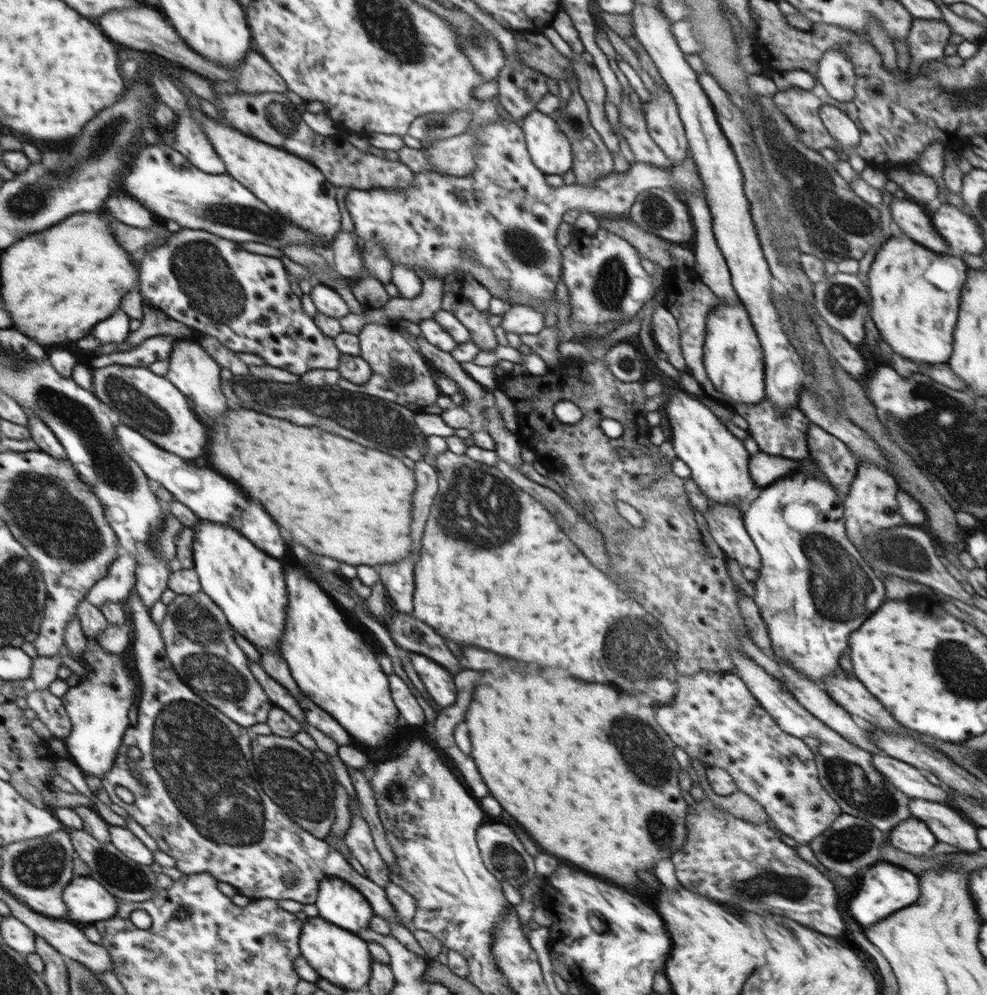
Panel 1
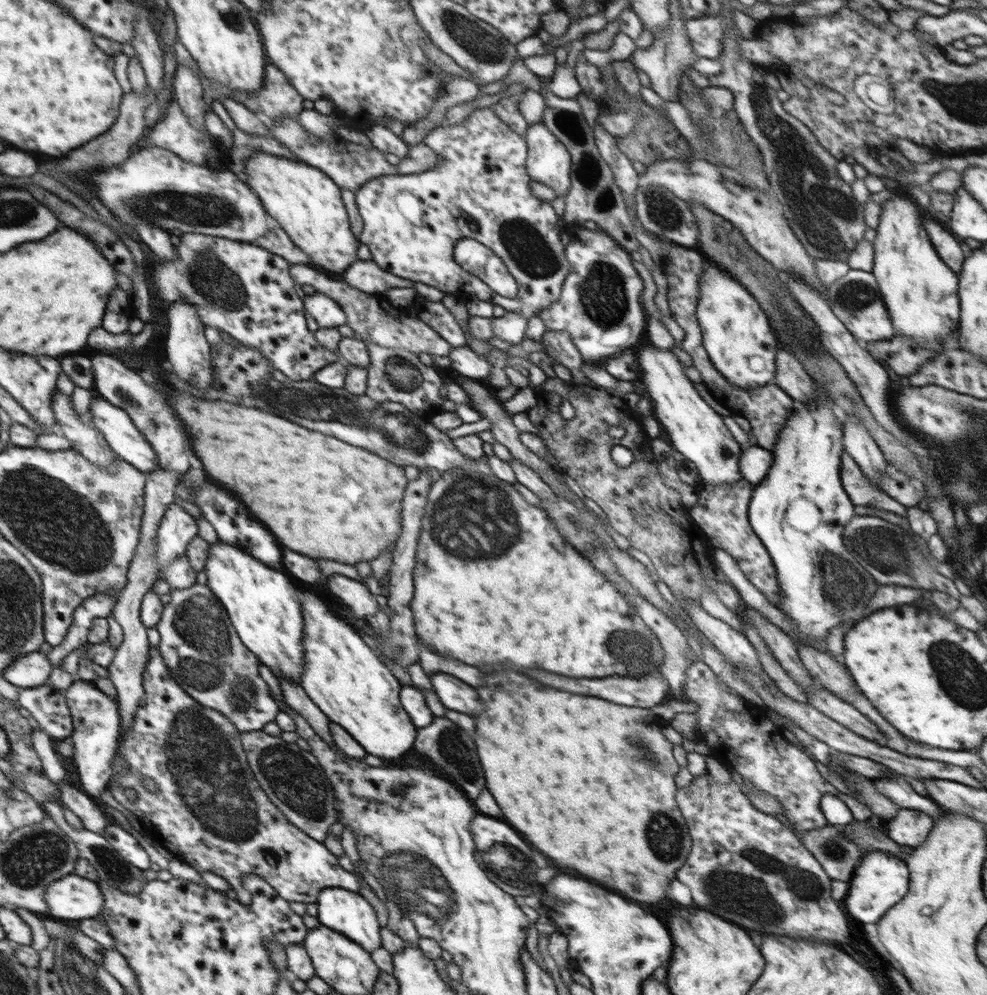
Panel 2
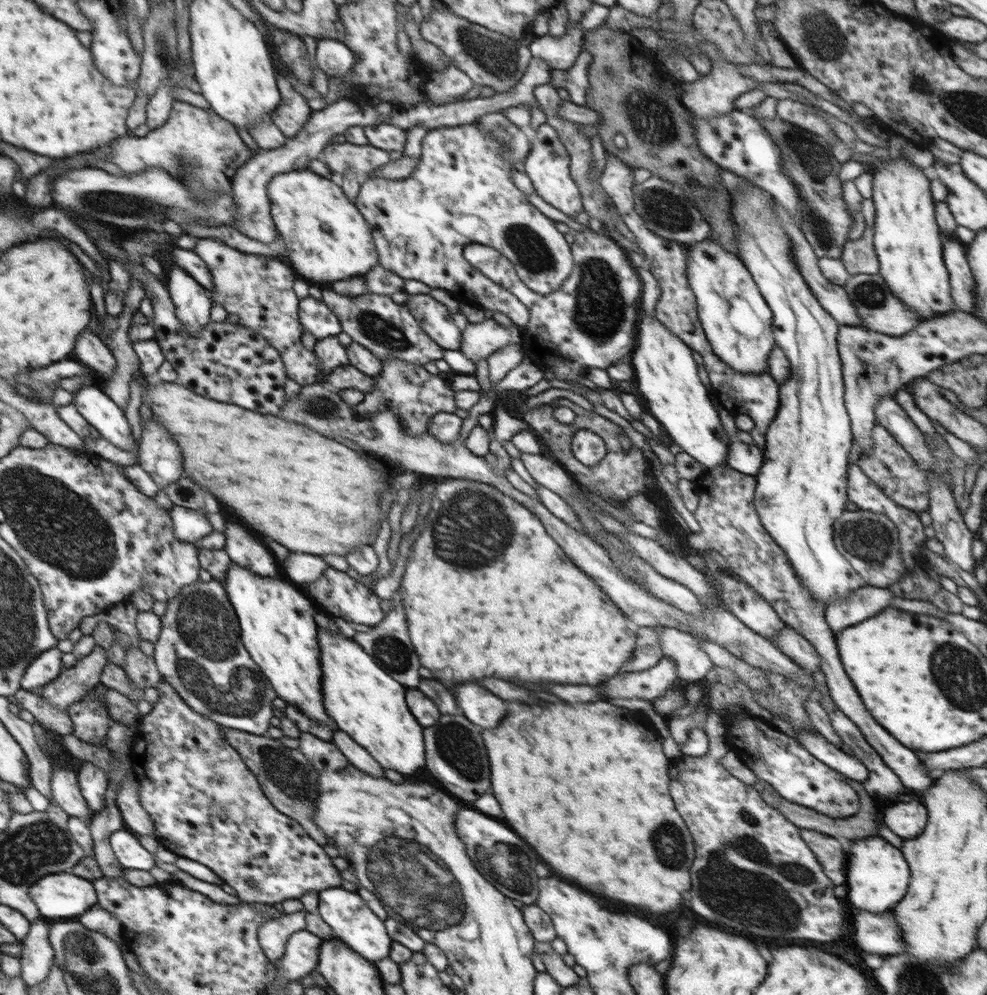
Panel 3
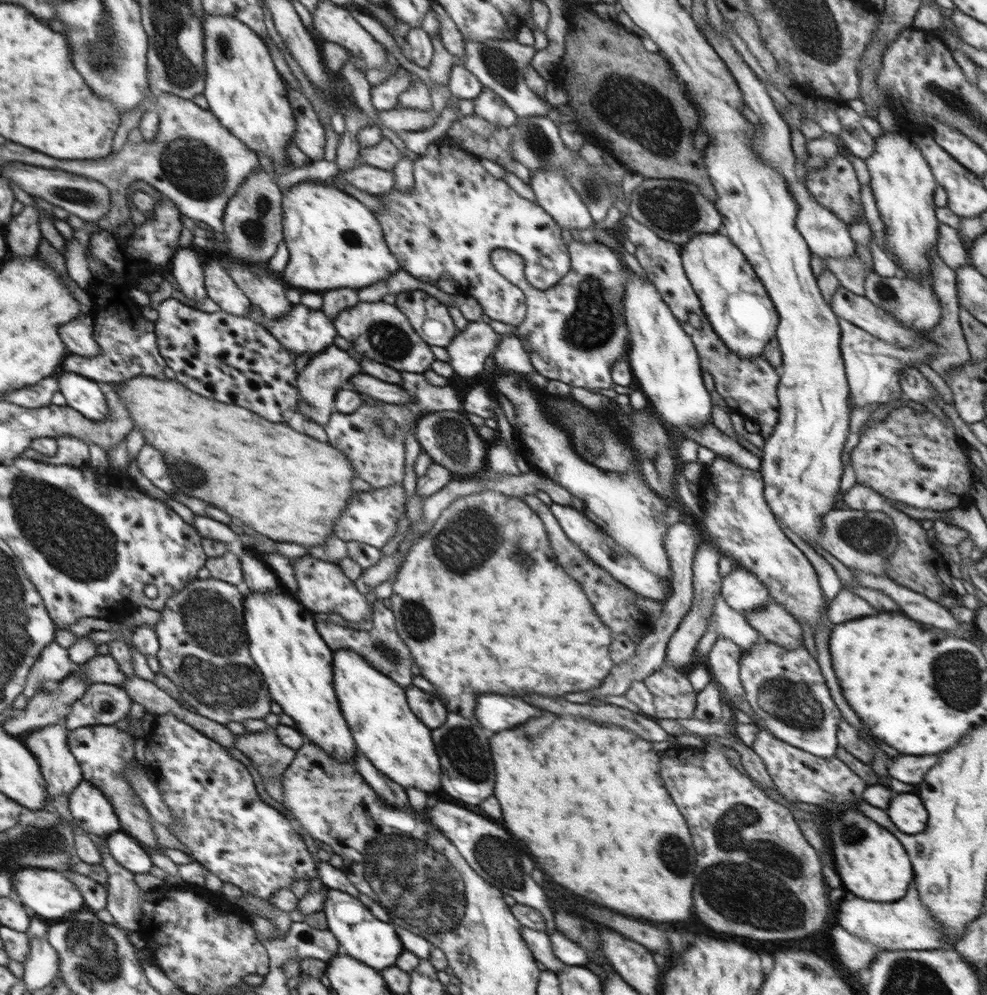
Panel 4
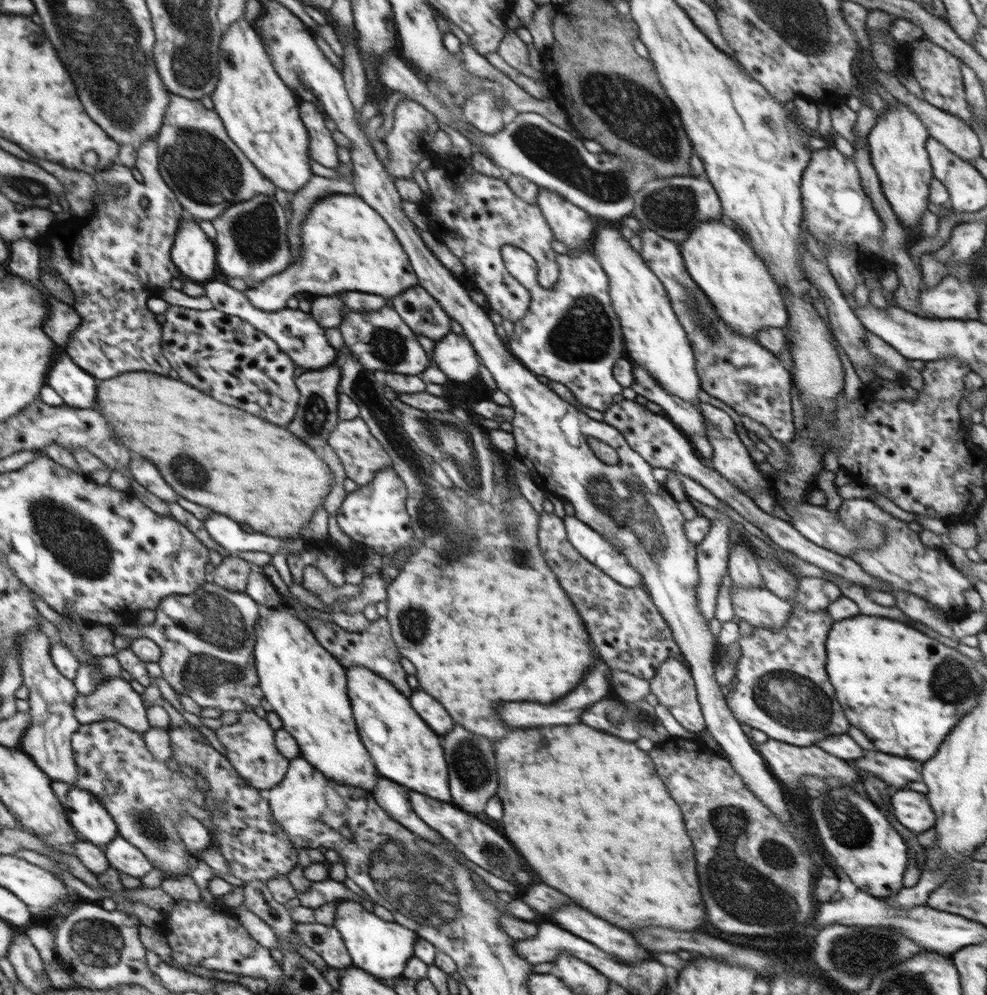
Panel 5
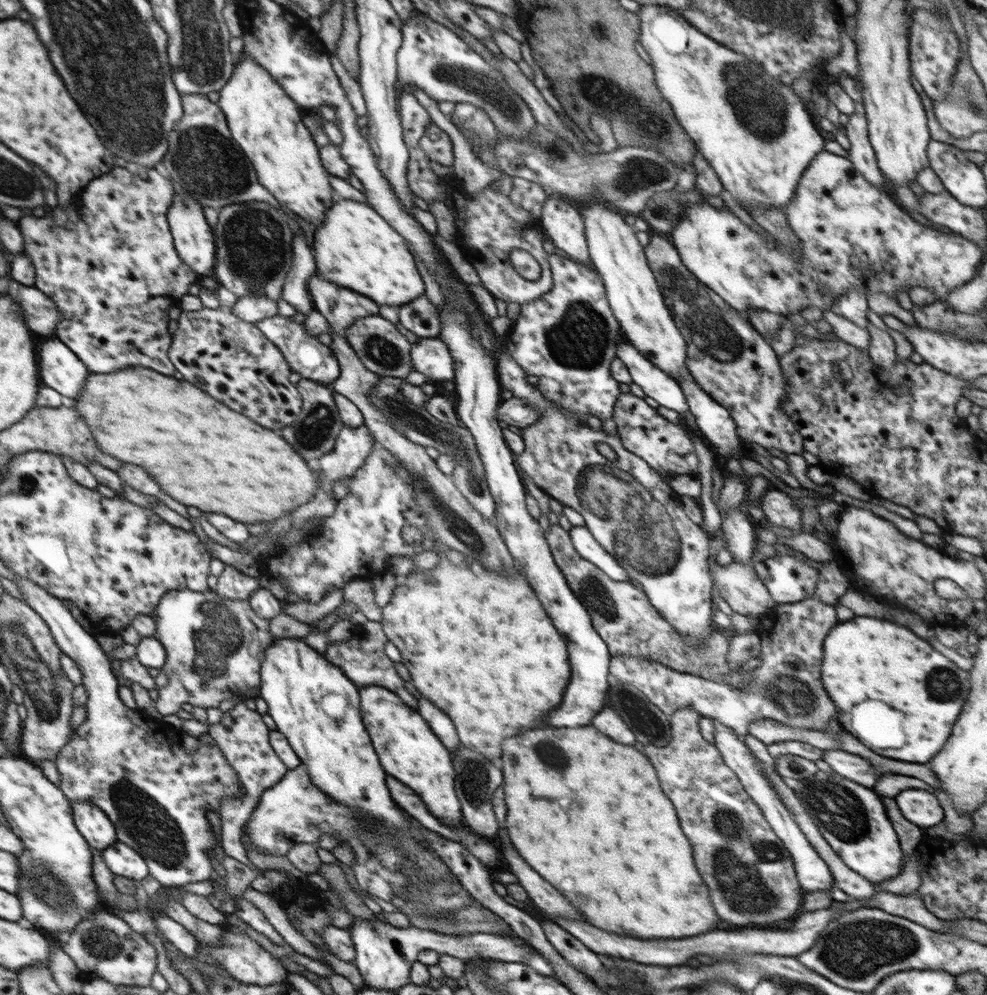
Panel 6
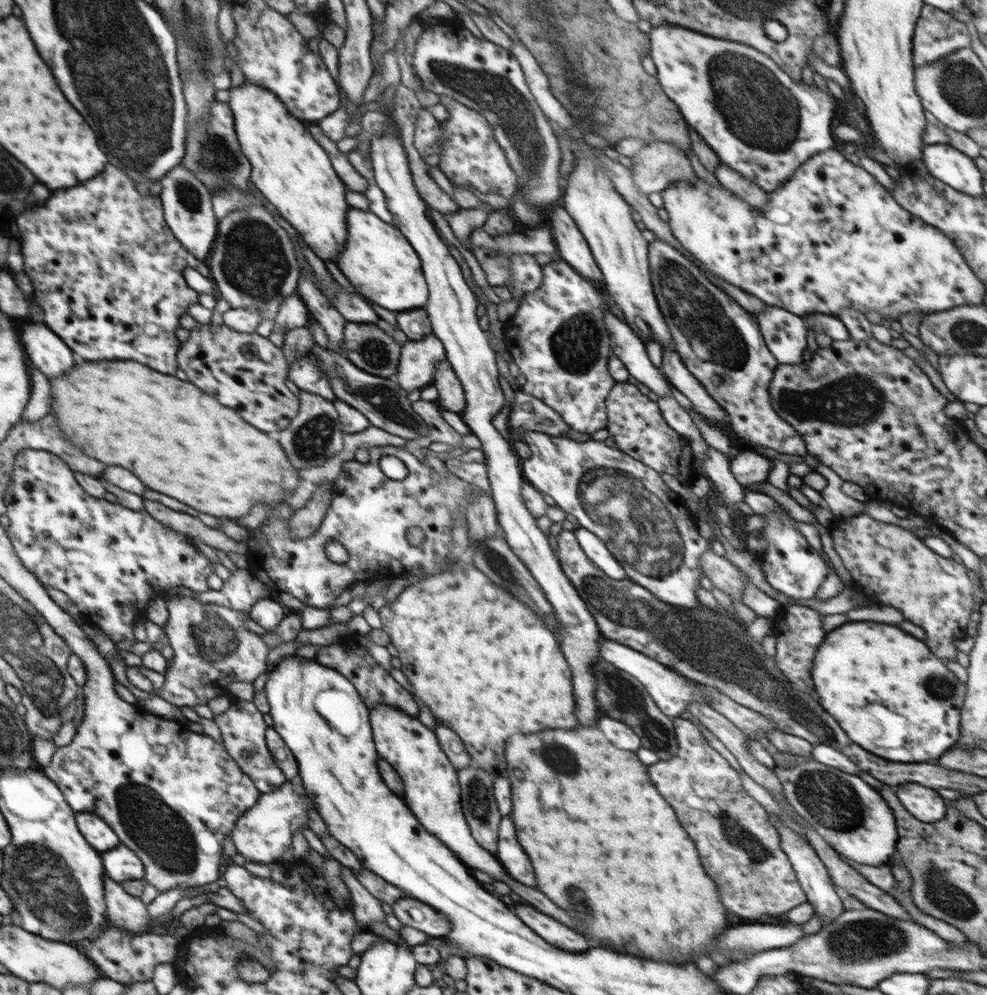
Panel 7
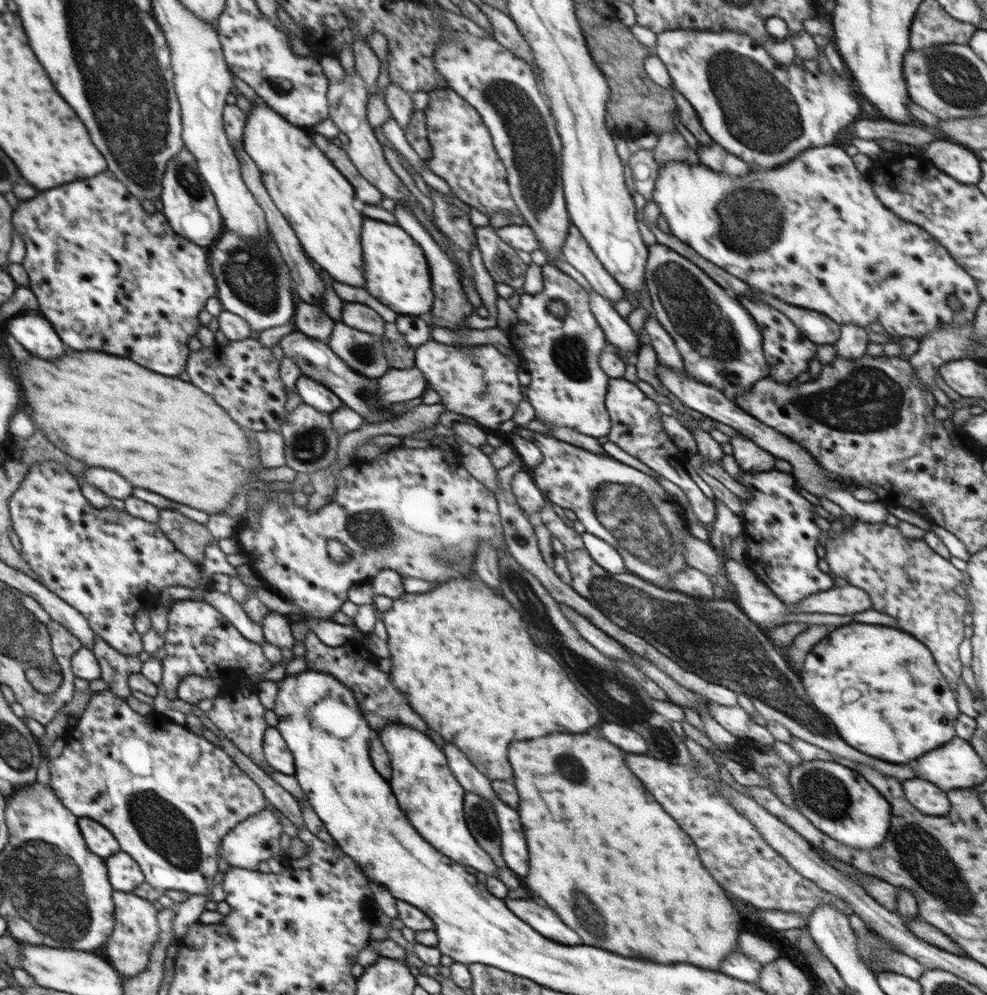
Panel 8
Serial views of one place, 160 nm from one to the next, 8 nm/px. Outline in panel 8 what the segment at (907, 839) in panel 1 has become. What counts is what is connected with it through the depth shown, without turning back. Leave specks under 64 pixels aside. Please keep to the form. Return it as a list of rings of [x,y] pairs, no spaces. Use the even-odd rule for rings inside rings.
[[[914,778],[904,782],[904,794],[910,804],[914,804],[920,812],[928,816],[944,816],[951,811],[948,796],[926,780]]]

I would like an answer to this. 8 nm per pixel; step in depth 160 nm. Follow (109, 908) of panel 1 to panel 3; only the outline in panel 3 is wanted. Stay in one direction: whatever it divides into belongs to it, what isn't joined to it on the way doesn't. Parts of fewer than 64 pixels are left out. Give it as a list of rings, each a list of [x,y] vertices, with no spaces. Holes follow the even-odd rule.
[[[52,874],[36,881],[30,894],[46,918],[80,918],[98,902],[91,880],[74,874]],[[36,886],[36,888],[34,888]]]

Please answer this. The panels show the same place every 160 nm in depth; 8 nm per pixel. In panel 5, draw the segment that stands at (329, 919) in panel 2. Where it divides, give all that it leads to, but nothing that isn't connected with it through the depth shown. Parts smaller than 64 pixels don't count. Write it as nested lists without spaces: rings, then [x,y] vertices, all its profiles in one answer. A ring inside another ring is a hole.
[[[357,899],[340,901],[333,927],[344,941],[352,966],[365,970],[378,979],[402,976],[404,967],[414,957],[415,941],[419,938],[416,932],[396,922],[381,920],[373,912],[364,909]]]

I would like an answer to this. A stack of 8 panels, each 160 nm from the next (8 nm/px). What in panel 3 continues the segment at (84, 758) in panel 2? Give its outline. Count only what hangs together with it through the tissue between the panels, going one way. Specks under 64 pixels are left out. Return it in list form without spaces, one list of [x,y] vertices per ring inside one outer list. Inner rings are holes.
[[[92,688],[80,702],[75,702],[67,708],[67,713],[73,723],[74,736],[92,745],[102,744],[108,732],[112,729],[112,710],[100,698],[99,690]],[[86,761],[79,772],[80,786],[83,789],[83,797],[91,812],[102,810],[107,804],[107,787],[110,785],[108,774],[93,763]]]

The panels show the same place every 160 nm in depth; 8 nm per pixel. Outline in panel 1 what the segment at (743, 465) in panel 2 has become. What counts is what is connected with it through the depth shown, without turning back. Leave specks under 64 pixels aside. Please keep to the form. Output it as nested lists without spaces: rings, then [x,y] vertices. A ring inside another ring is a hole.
[[[759,451],[750,458],[750,475],[757,487],[768,487],[798,472],[798,462]]]

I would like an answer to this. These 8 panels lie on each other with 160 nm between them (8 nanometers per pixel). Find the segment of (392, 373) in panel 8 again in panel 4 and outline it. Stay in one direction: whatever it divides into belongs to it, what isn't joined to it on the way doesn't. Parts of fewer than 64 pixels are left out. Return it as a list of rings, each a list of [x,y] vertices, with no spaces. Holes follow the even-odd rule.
[[[484,321],[469,322],[468,326],[454,335],[447,347],[449,364],[458,376],[473,378],[481,374],[486,358],[494,352],[494,348],[501,340]]]

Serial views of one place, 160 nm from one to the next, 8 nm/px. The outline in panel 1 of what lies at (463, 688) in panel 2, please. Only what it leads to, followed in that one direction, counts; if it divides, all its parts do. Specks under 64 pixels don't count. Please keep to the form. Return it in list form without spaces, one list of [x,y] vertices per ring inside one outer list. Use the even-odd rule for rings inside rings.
[[[411,653],[411,660],[412,668],[438,706],[452,706],[456,702],[456,688],[451,672],[421,654]]]

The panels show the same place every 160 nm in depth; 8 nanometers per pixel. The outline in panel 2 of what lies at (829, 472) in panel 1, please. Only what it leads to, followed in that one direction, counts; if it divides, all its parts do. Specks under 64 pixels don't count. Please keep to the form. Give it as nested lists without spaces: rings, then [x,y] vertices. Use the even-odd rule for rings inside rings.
[[[846,450],[840,455],[840,482],[855,506],[875,507],[906,517],[906,507],[889,497],[880,487],[872,486]]]

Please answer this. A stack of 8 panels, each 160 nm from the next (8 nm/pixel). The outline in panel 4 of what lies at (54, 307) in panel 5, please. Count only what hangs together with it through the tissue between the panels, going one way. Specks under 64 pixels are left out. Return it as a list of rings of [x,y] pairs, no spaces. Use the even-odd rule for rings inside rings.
[[[80,314],[76,322],[68,322],[68,326],[64,326],[64,342],[68,342],[68,350],[85,357],[93,357],[102,353],[102,347],[99,346],[92,332],[94,322],[95,319],[91,314],[86,314],[86,316]]]

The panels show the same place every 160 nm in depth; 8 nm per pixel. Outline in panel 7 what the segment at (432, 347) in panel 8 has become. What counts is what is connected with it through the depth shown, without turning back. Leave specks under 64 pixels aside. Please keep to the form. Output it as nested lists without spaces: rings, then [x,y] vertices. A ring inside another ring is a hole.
[[[447,358],[440,361],[435,366],[434,374],[431,384],[437,388],[437,403],[440,409],[451,410],[461,415],[467,405],[464,387],[450,361]]]

